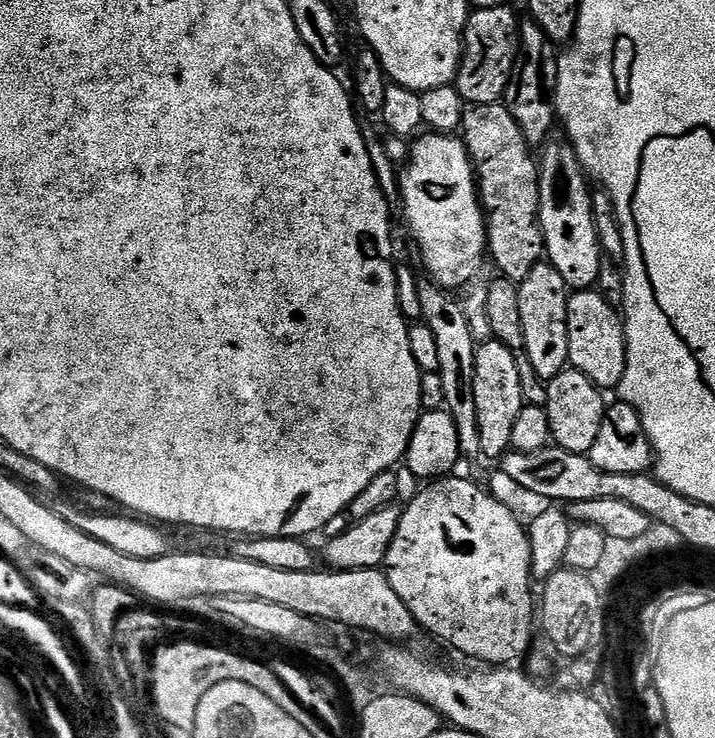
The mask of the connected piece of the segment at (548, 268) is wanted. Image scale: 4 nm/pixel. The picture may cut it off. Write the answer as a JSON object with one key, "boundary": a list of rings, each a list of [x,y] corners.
{"boundary":[[[541,262],[526,274],[524,280],[518,284],[518,311],[522,314],[522,334],[526,334],[526,354],[530,354],[530,362],[534,366],[534,374],[542,381],[550,381],[564,369],[569,367],[568,351],[570,350],[570,338],[568,337],[568,298],[570,289],[568,283],[554,270],[554,266],[547,262]]]}

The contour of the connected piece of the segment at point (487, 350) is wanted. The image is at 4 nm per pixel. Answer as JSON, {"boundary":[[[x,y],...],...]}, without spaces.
{"boundary":[[[491,338],[490,340],[481,343],[476,350],[476,361],[474,362],[474,402],[480,407],[480,413],[478,414],[478,435],[481,439],[481,452],[480,456],[486,458],[489,456],[490,459],[499,461],[503,457],[504,453],[512,448],[512,435],[514,434],[514,422],[518,422],[518,414],[522,414],[524,405],[526,403],[524,399],[524,391],[522,390],[522,378],[518,378],[518,366],[514,363],[514,354],[510,354],[510,350],[502,342],[498,342],[496,339]]]}

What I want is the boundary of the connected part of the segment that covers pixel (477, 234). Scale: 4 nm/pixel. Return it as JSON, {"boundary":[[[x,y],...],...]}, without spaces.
{"boundary":[[[424,134],[411,145],[407,161],[399,173],[400,199],[404,208],[404,220],[408,223],[408,232],[420,251],[420,260],[432,283],[441,288],[457,290],[468,284],[480,272],[488,250],[488,226],[486,213],[480,207],[480,193],[476,179],[476,169],[468,157],[468,147],[463,139],[452,134]]]}

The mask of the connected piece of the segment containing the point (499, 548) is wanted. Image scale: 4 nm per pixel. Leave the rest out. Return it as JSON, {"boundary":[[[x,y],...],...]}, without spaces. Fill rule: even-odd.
{"boundary":[[[453,474],[442,480],[425,483],[412,501],[401,511],[398,522],[398,534],[394,534],[394,542],[390,542],[390,550],[384,559],[383,567],[390,586],[394,586],[394,594],[406,602],[410,614],[414,614],[417,625],[424,628],[432,636],[437,636],[444,644],[449,644],[456,652],[469,656],[472,660],[481,660],[484,666],[512,666],[523,661],[529,655],[532,644],[532,624],[534,628],[534,596],[532,600],[532,563],[530,562],[530,542],[527,527],[499,500],[491,496],[484,488],[479,488],[472,480],[459,480],[459,475]]]}

